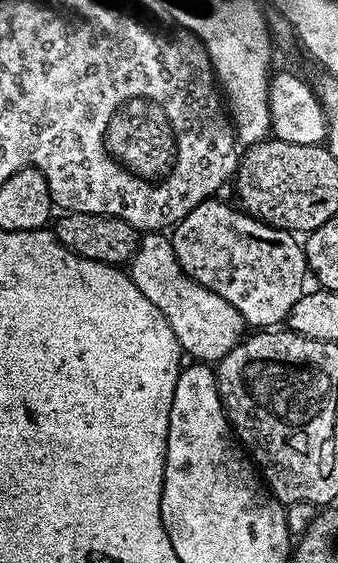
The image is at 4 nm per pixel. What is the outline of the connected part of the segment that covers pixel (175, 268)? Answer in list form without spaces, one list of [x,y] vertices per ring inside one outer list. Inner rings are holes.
[[[166,232],[155,233],[144,240],[143,249],[133,266],[133,276],[141,291],[145,291],[145,295],[157,303],[161,315],[165,315],[165,323],[169,323],[169,331],[173,331],[177,339],[180,354],[190,360],[212,363],[223,361],[225,355],[250,340],[256,332],[256,322],[249,320],[227,299],[221,299],[217,291],[209,291],[205,283],[193,279],[193,275],[185,271]]]

